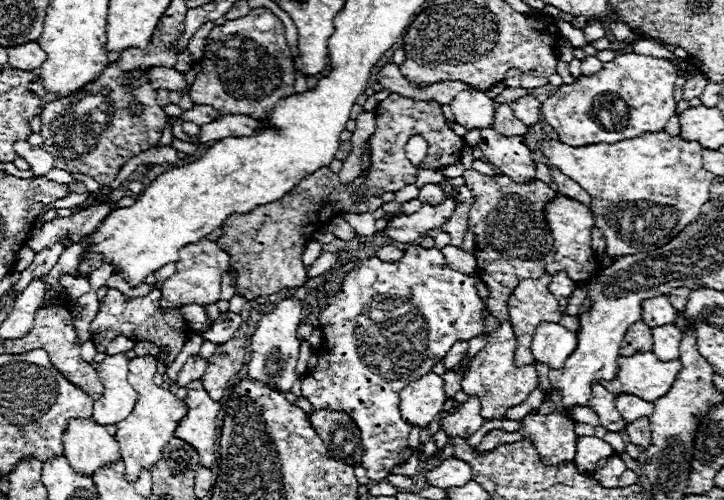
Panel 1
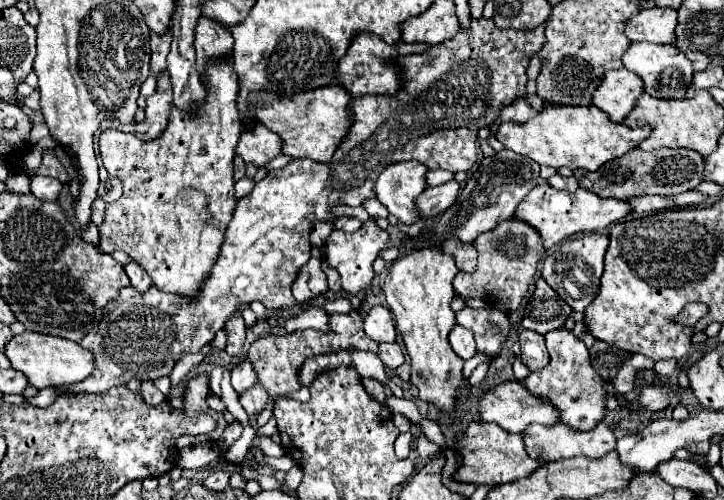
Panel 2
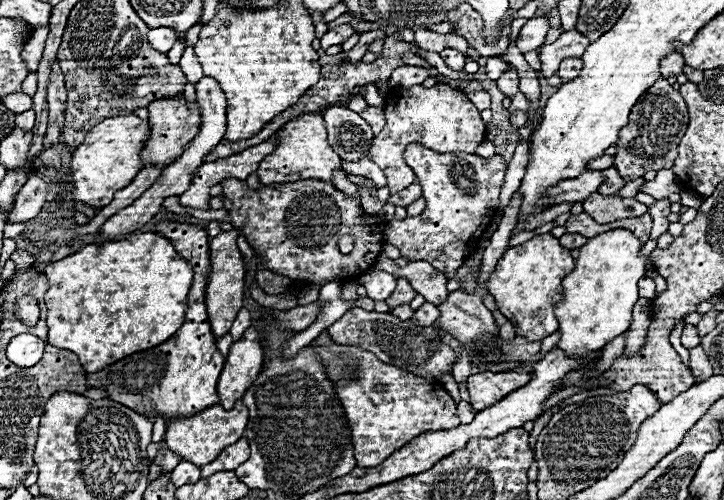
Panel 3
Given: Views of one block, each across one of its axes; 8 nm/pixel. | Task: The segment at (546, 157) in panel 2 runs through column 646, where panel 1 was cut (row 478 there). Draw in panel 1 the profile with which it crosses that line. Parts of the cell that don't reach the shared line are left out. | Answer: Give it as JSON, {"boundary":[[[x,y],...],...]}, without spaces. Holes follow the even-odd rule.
{"boundary":[[[152,354],[136,356],[128,364],[128,380],[136,388],[138,400],[134,404],[132,414],[126,420],[116,424],[118,430],[116,430],[114,438],[120,444],[120,456],[126,464],[124,476],[130,482],[138,480],[138,474],[140,474],[142,468],[152,468],[158,462],[158,458],[162,454],[162,448],[174,436],[174,430],[176,430],[180,418],[186,416],[186,412],[188,412],[184,400],[178,400],[176,394],[172,394],[166,388],[154,384],[156,372],[158,372],[158,366],[156,366],[156,358]]]}

